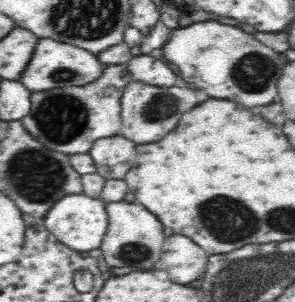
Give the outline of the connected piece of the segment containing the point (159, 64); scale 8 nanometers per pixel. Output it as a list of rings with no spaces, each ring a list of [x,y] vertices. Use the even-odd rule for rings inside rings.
[[[135,51],[133,57],[126,63],[134,81],[142,81],[157,87],[170,88],[176,84],[178,76],[163,58],[156,58]]]

